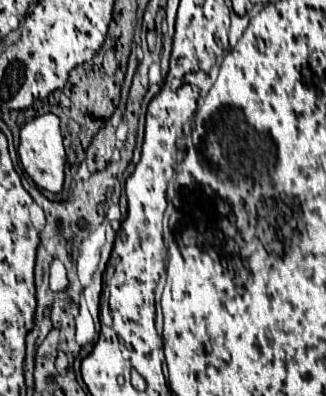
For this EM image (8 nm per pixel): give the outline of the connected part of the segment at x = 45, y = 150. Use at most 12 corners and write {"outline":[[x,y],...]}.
{"outline":[[55,113],[21,129],[19,159],[43,189],[63,189],[65,151]]}

